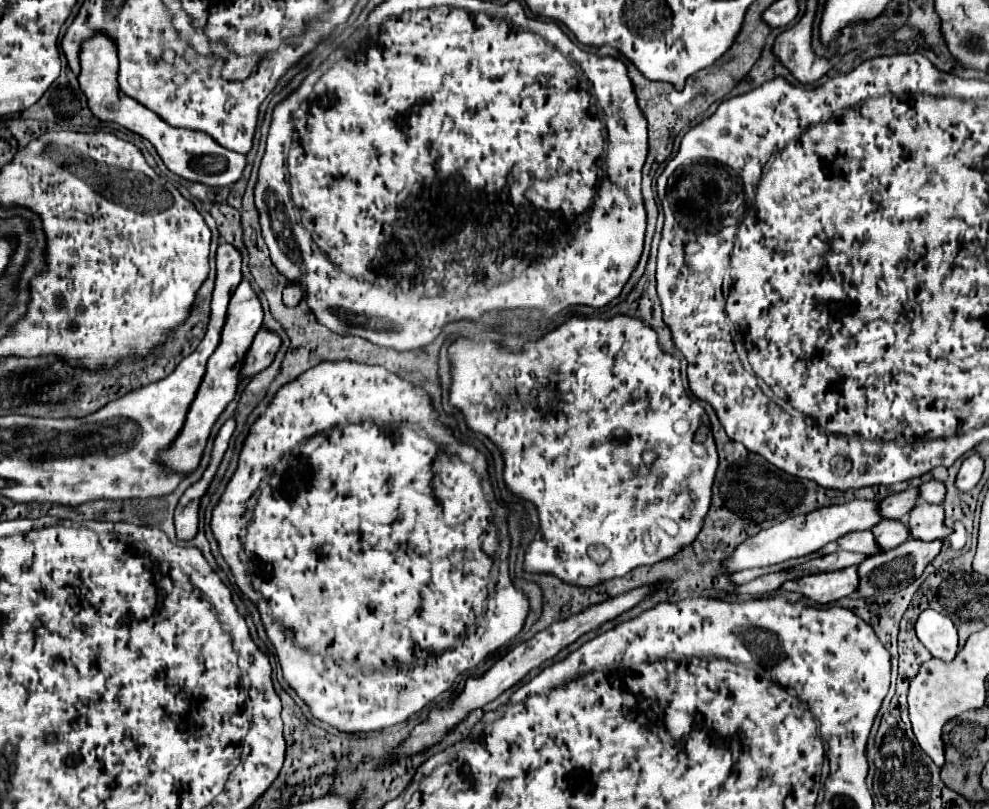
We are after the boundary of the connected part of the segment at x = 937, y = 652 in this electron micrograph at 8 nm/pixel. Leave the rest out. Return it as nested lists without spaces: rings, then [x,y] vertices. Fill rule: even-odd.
[[[925,609],[915,621],[915,633],[927,651],[949,663],[957,655],[957,629],[947,615]]]

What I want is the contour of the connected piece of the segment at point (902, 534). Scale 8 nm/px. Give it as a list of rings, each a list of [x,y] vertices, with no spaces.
[[[883,519],[883,523],[877,523],[871,529],[871,533],[875,535],[875,543],[879,543],[879,547],[883,547],[883,551],[889,551],[909,539],[909,531],[907,531],[905,523],[901,523],[901,521]]]

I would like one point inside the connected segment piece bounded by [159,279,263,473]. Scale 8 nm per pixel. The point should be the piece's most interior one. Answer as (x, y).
(244, 317)

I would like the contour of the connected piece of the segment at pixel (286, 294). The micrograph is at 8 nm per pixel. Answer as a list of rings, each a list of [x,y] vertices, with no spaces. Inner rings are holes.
[[[289,285],[283,291],[283,303],[285,303],[285,307],[295,307],[301,301],[301,297],[303,297],[301,289],[295,287],[295,285]]]

